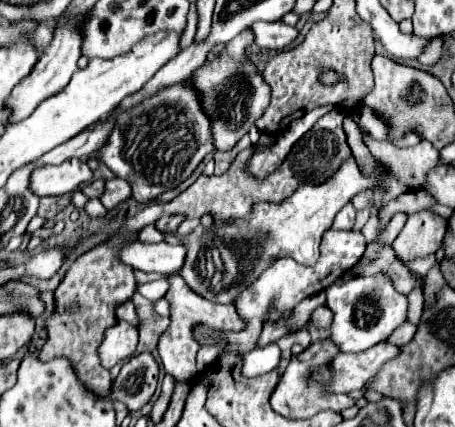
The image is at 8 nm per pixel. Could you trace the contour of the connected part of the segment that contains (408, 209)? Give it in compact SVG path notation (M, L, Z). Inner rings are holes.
M412 191L412 193L404 193L392 201L388 201L386 205L378 205L378 235L386 229L388 221L392 219L392 215L398 212L405 212L408 214L416 213L421 210L428 209L436 205L436 201L430 199L430 195L422 195L422 191Z

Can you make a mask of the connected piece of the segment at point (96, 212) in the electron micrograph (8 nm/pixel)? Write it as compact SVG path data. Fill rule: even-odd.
M90 199L90 201L84 205L84 211L86 211L90 217L104 217L104 215L106 215L106 209L104 209L104 205L102 205L98 199Z

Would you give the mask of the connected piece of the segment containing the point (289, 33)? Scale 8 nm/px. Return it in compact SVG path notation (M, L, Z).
M258 21L250 29L254 31L254 39L260 49L284 49L298 37L298 29L282 21L274 21L274 23Z

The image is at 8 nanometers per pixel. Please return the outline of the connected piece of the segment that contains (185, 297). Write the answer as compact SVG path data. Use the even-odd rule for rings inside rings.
M172 275L168 277L170 281L170 289L166 293L166 299L170 303L170 327L166 329L166 333L162 333L160 343L158 343L158 353L162 359L162 365L166 369L166 373L170 373L174 379L178 381L190 381L192 375L196 375L196 351L198 351L198 343L192 337L192 325L208 325L216 331L242 331L244 329L244 319L240 319L240 315L236 313L234 305L218 305L212 303L200 295L196 295L180 275Z

